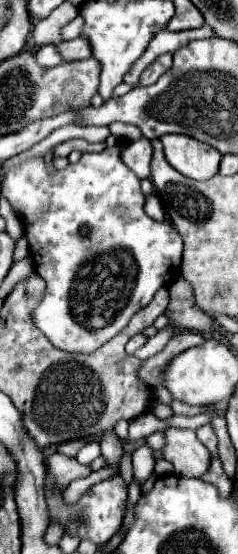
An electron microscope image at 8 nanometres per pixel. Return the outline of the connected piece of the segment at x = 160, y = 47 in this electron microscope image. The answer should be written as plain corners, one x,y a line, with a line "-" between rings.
204,25
198,29
190,29
190,31
178,31
178,33
170,33
170,31
162,31
158,35
152,37
150,45
146,47
146,53
142,53
142,57
130,67
130,71
124,77
124,83
136,87
138,85
138,77
140,73
162,53
174,53
176,49
180,49
182,45
194,41
194,39
204,39
204,37
212,37
214,31

